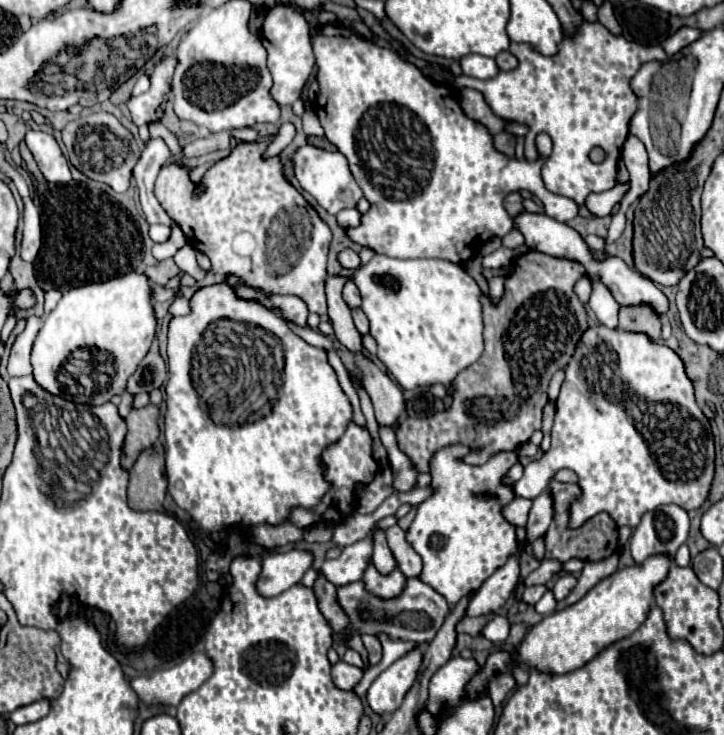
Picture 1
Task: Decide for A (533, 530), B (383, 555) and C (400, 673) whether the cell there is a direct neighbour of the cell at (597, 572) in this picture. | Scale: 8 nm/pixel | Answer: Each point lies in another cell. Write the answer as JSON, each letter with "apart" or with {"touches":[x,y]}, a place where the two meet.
{"A":"apart","B":"apart","C":"apart"}

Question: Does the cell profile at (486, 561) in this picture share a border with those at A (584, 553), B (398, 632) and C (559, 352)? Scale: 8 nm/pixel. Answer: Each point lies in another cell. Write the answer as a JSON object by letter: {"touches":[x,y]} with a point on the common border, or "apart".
{"A":"apart","B":{"touches":[435,591]},"C":{"touches":[449,445]}}

